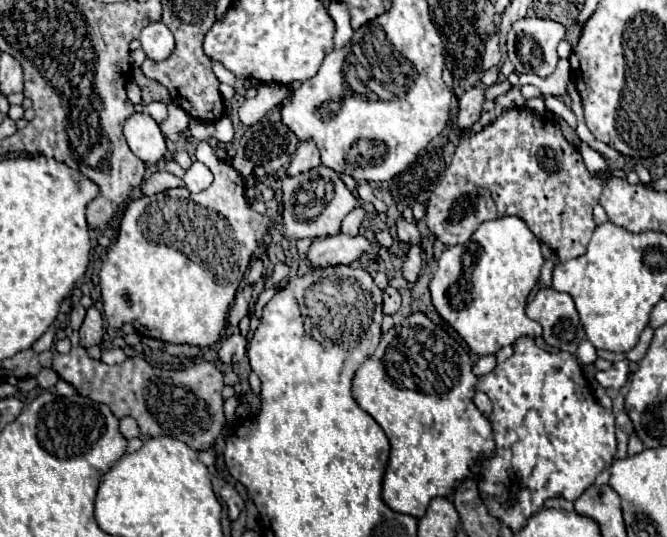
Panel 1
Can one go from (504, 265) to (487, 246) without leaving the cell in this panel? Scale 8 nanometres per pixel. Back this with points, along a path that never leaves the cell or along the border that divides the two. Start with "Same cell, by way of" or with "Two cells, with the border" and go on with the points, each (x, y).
Same cell, by way of (498, 259)

